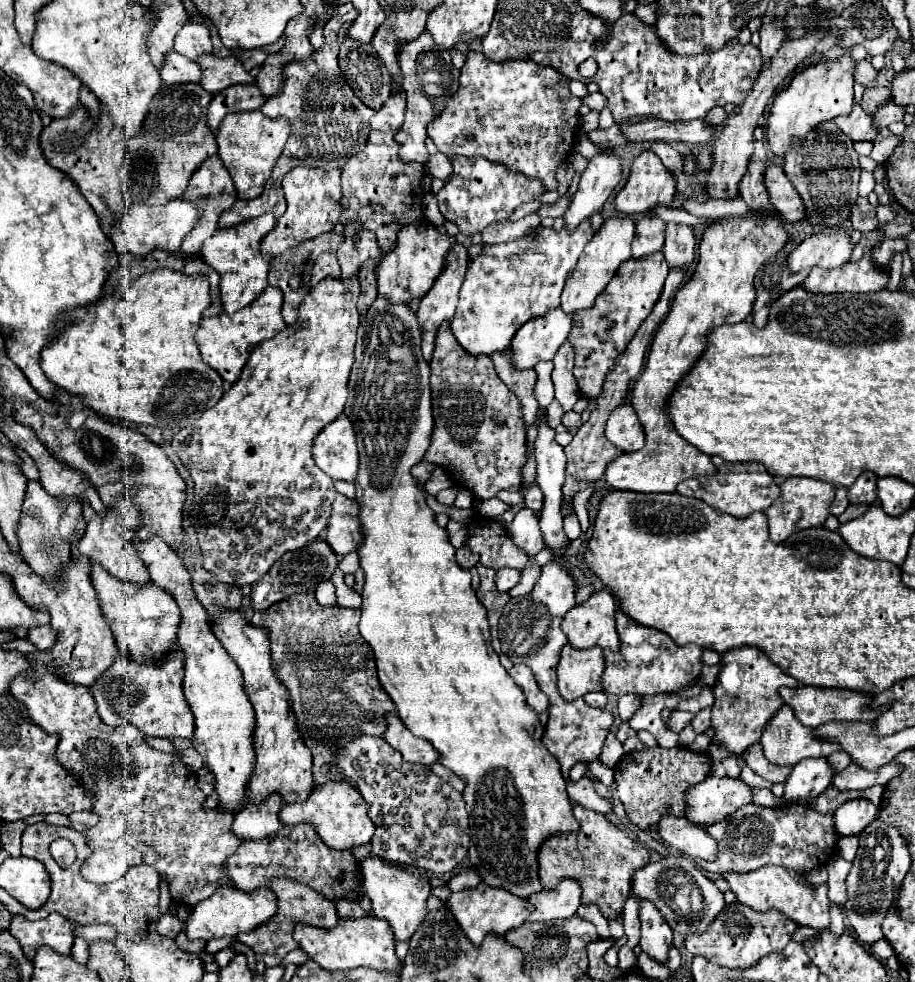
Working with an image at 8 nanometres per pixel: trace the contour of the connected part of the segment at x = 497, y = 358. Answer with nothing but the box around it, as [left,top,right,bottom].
[491,351,537,429]

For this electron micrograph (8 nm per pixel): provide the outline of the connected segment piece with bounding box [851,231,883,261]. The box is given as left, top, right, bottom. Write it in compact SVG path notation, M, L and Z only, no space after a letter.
M871 231L871 233L863 235L863 239L859 241L859 245L855 245L855 249L853 249L853 253L851 253L851 261L859 261L865 251L873 249L873 247L879 245L881 241L883 241L883 233L879 233L879 231Z

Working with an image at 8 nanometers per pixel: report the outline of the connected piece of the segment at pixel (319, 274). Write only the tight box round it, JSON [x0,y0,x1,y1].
[311,253,341,285]

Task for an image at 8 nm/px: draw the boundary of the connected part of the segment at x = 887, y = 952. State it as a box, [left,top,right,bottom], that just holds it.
[869,937,895,959]

